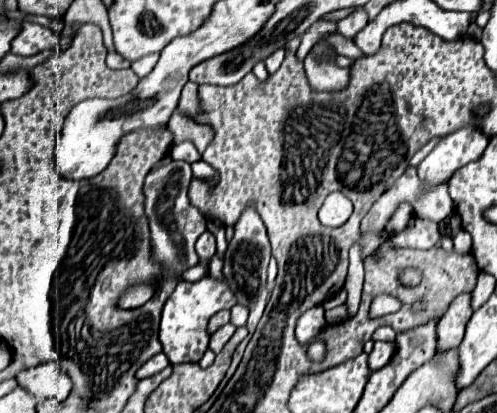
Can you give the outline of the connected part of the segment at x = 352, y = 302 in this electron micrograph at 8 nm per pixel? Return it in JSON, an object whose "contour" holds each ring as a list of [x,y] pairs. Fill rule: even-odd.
{"contour":[[[353,250],[353,260],[349,260],[349,274],[347,274],[347,282],[345,288],[349,292],[347,298],[347,312],[349,316],[355,316],[357,308],[359,308],[359,300],[361,300],[361,286],[363,286],[363,262],[359,260],[359,250]]]}

